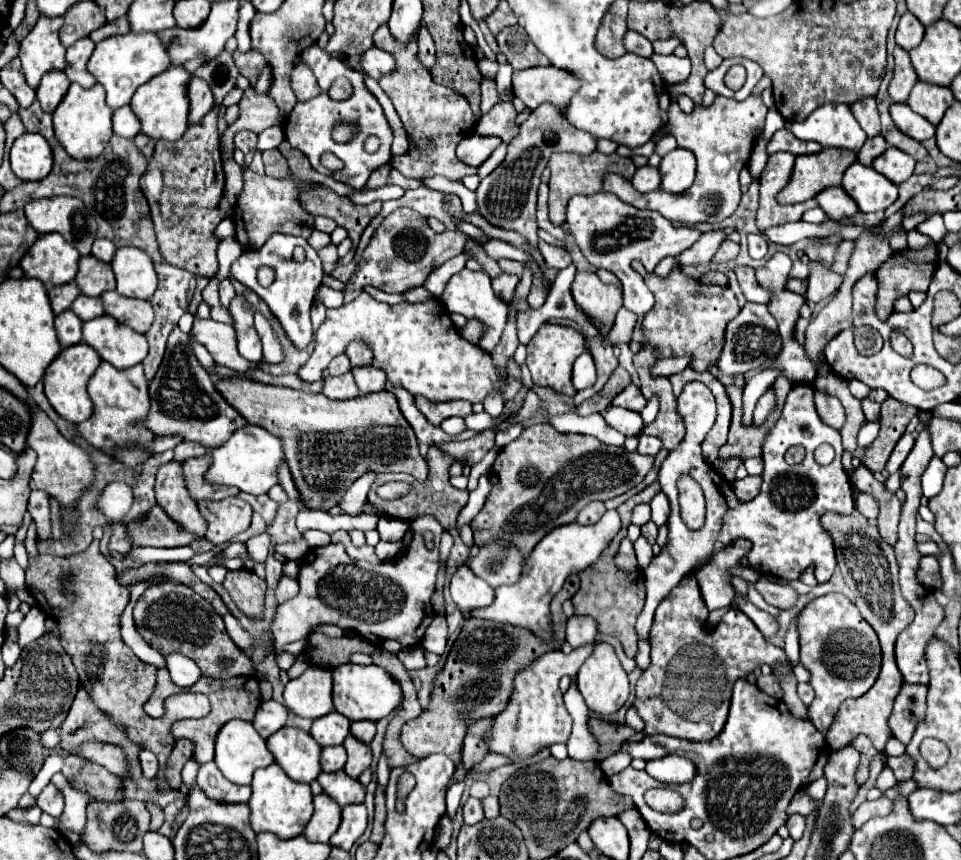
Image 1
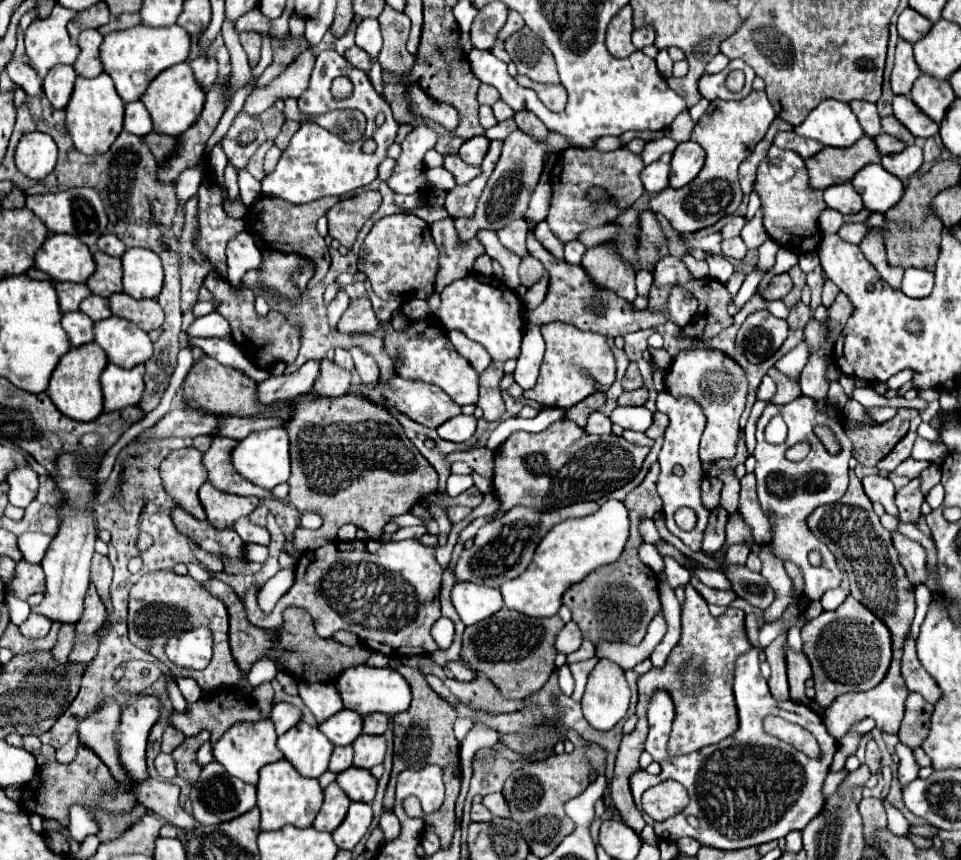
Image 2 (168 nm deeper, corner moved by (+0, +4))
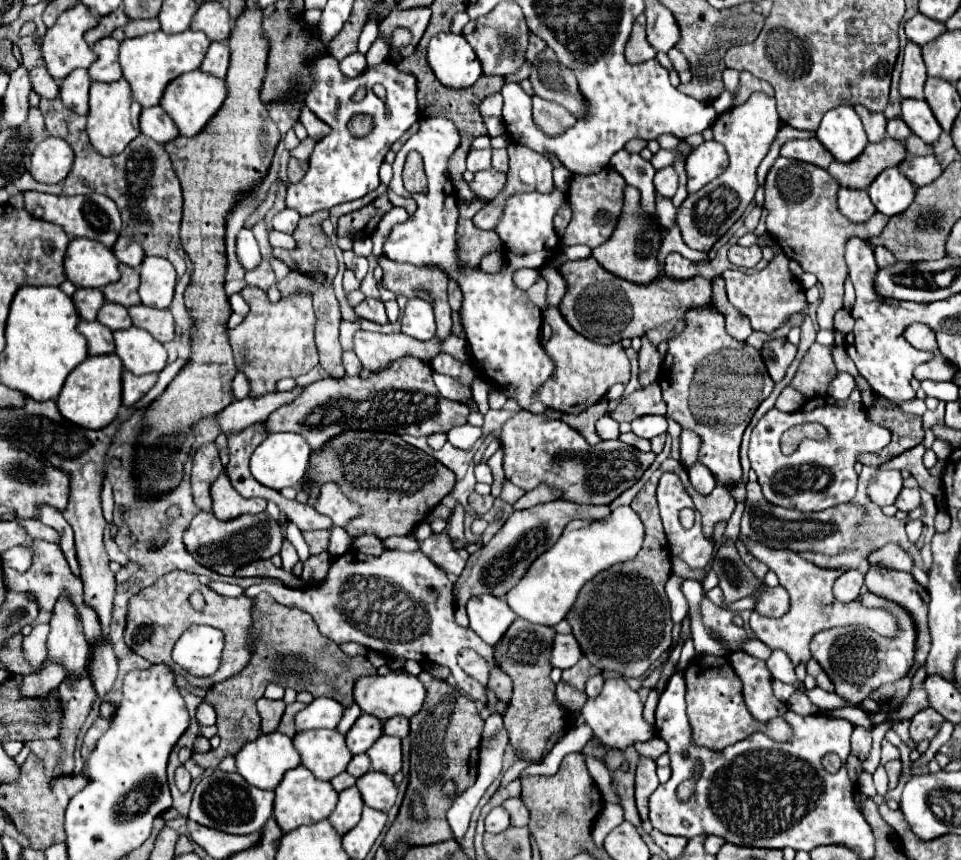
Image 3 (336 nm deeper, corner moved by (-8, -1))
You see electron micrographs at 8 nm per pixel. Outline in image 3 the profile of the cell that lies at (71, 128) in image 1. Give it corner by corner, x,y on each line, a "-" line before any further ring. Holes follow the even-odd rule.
125,78
103,84
103,82
93,82
91,92
89,92
89,114
87,114
87,134
91,138
93,148
103,154
103,156
117,156
121,154
131,140
139,136
139,114
141,114
141,104
133,98
131,86

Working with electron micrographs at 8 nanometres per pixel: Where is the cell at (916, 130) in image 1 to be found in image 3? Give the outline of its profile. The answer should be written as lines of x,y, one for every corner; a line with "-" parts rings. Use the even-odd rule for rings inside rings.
915,98
903,100
901,118
911,128
911,132
917,134
927,144
933,144
939,138
939,134
943,132
925,100
915,100

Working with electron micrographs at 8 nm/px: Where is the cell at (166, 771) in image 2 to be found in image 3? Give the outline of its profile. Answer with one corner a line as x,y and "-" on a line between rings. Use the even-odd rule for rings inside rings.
179,766
177,772
175,772
175,782
177,782
177,788
181,792
187,792
189,786
191,786
191,774
183,766

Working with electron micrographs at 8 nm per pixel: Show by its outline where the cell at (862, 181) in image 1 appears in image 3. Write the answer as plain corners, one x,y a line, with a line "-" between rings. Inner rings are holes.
893,166
881,172
873,184
867,188
875,208
885,216
895,216
913,202
915,188
913,184

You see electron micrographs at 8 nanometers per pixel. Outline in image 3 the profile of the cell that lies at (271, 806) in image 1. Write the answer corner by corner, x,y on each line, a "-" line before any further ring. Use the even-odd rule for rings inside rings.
297,766
283,776
281,784
275,790
273,816
283,832
291,832
303,824
315,824
327,818
335,810
335,806
337,806
337,792
333,790
333,786
325,780
315,778
305,766

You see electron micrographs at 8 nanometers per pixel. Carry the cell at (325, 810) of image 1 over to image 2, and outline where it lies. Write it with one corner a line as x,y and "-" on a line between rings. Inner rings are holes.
337,783
327,785
325,791
323,791
321,811
317,813
313,827
317,831
327,831
327,833
335,831
335,827
341,825
341,821
345,819
349,803
351,803
351,799
339,789

